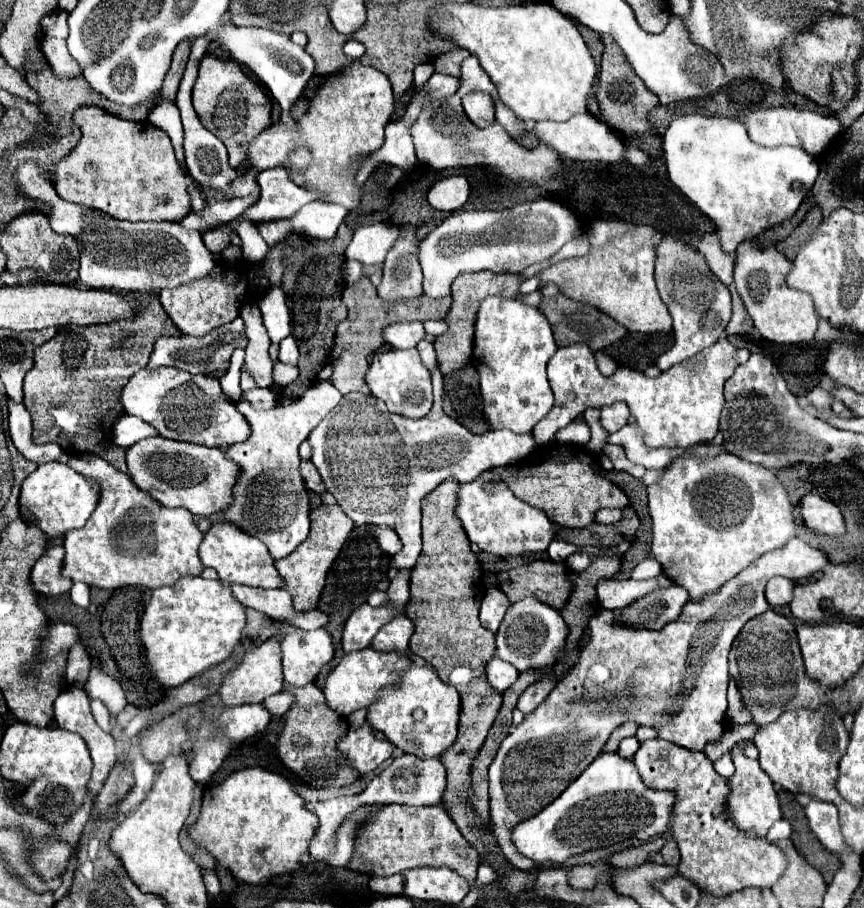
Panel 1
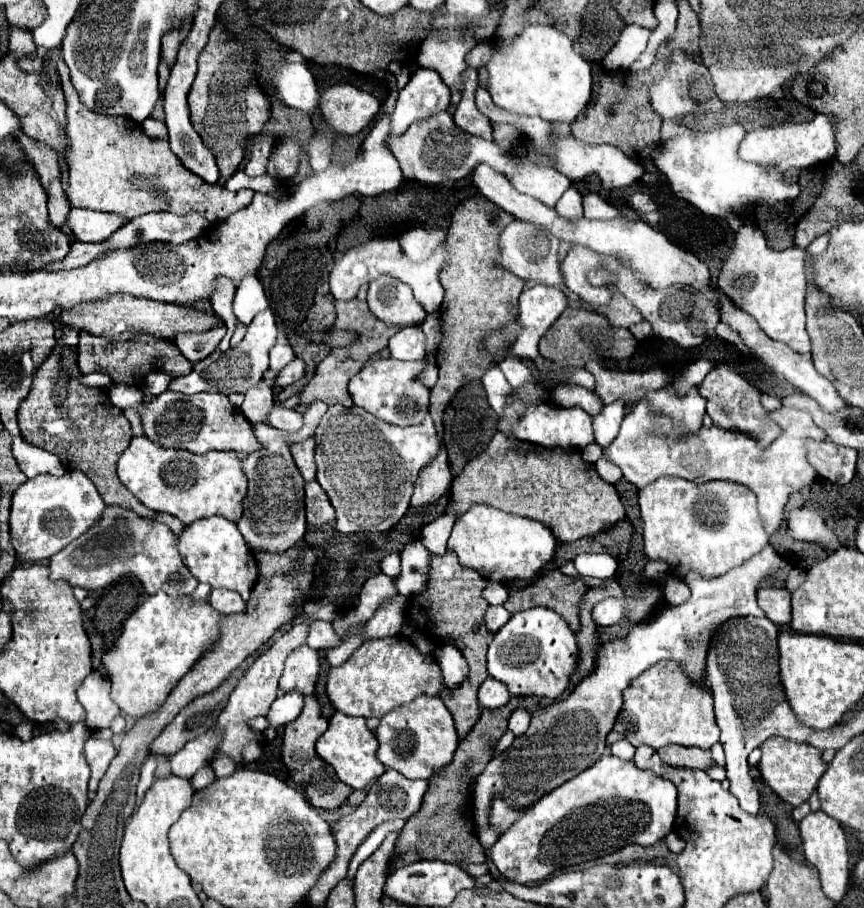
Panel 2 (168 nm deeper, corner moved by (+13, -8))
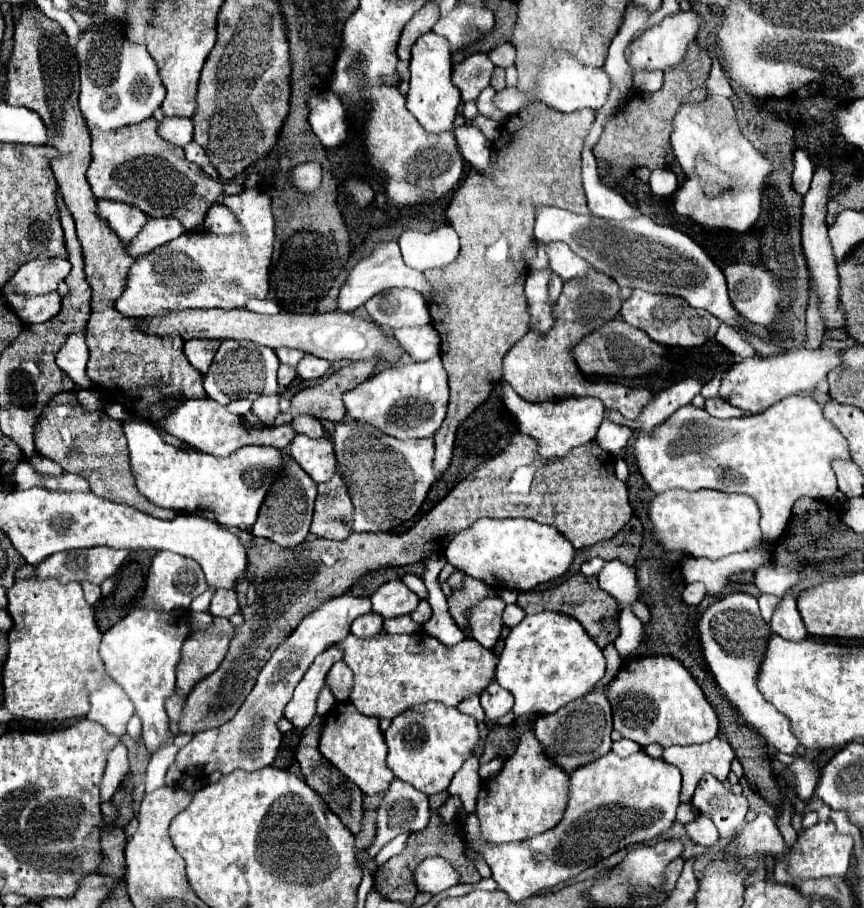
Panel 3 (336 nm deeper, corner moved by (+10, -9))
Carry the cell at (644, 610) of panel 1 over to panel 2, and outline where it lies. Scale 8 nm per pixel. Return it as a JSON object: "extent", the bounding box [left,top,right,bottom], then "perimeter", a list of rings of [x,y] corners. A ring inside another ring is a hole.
{"extent":[664,578,690,606],"perimeter":[[[668,578],[666,588],[664,588],[664,596],[672,606],[678,606],[690,598],[690,588],[678,578]]]}

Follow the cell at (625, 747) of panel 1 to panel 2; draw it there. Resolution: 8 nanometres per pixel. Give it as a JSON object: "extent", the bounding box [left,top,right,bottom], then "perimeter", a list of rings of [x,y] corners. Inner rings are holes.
{"extent":[610,740,636,760],"perimeter":[[[620,740],[620,742],[612,744],[610,750],[612,750],[614,756],[618,756],[622,760],[632,760],[634,758],[634,752],[636,752],[636,748],[628,740]]]}

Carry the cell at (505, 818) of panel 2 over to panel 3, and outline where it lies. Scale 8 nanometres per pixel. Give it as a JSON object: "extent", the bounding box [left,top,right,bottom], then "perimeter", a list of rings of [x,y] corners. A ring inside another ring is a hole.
{"extent":[475,731,569,845],"perimeter":[[[533,731],[523,733],[515,755],[505,761],[501,773],[491,781],[481,783],[475,813],[481,821],[483,837],[489,843],[499,845],[523,841],[555,827],[565,811],[567,785],[569,775],[563,773],[557,765],[551,765],[547,757],[543,757],[541,745],[535,739]]]}

